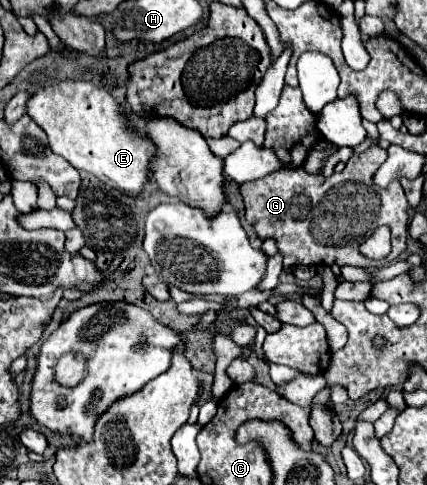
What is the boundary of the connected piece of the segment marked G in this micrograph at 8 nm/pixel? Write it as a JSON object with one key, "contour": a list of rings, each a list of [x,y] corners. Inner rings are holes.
{"contour":[[[371,145],[365,153],[353,155],[341,173],[331,177],[319,177],[307,173],[303,167],[279,169],[277,173],[265,175],[263,179],[249,181],[241,185],[241,195],[245,199],[247,221],[255,227],[261,241],[273,237],[279,251],[283,253],[285,267],[297,265],[357,265],[363,269],[381,267],[399,259],[405,251],[407,239],[407,199],[399,181],[389,183],[389,187],[375,187],[373,175],[385,163],[387,151],[379,145]],[[379,225],[389,225],[393,231],[393,253],[383,261],[371,261],[361,255],[359,245],[375,231]]]}

